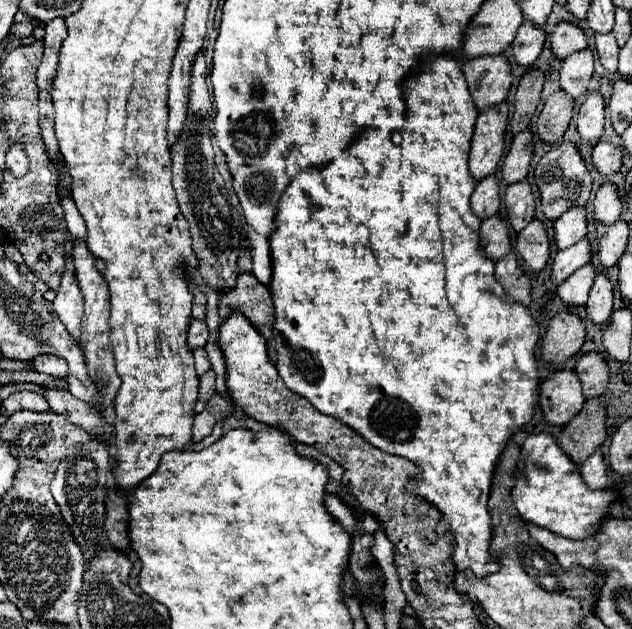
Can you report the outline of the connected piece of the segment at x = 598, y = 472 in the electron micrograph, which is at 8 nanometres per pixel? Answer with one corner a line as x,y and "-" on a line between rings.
596,449
592,457
588,457
582,465
580,465
580,473
584,477
584,481
592,487
592,489
608,489
612,483
610,483
610,477
608,477
608,467
604,463
604,457
602,457
602,449

